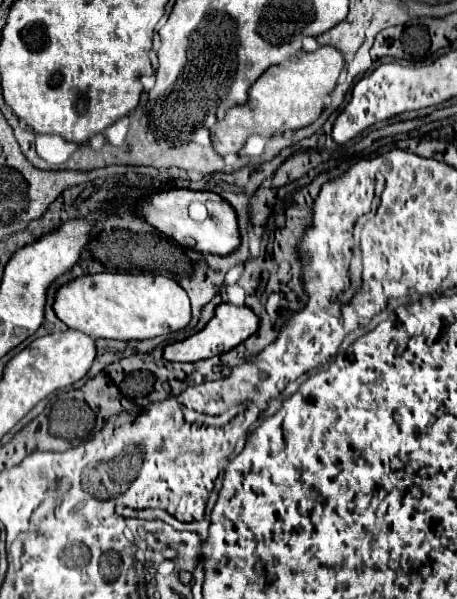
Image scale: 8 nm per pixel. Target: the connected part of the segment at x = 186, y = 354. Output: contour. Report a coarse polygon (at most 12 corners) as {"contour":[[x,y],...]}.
{"contour":[[216,306],[194,336],[164,348],[170,362],[224,354],[258,330],[248,306]]}

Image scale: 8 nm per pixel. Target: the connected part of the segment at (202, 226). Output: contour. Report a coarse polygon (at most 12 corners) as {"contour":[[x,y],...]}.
{"contour":[[158,192],[148,224],[182,248],[230,254],[236,210],[214,192]]}

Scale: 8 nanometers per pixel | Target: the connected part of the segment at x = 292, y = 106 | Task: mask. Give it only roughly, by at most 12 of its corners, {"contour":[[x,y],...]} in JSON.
{"contour":[[332,46],[268,68],[212,126],[220,156],[310,126],[344,68]]}

